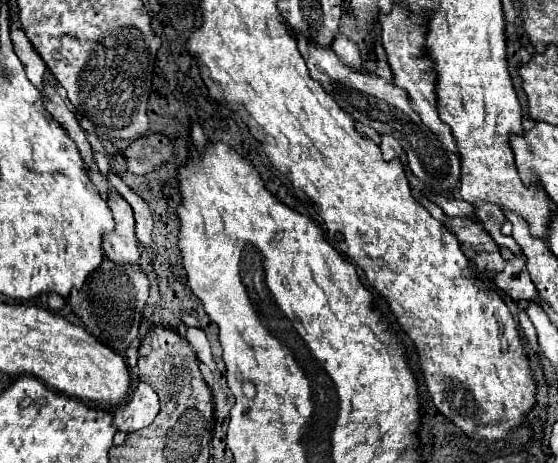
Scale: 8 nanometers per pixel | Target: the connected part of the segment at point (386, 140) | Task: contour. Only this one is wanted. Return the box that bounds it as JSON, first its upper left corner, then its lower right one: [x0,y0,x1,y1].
[379,134,403,160]

